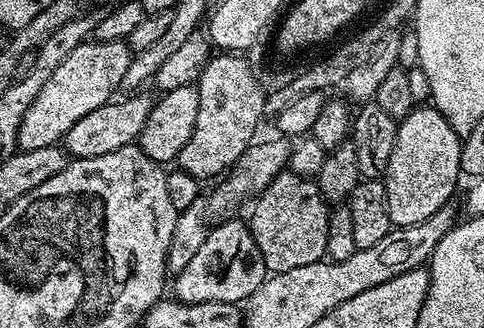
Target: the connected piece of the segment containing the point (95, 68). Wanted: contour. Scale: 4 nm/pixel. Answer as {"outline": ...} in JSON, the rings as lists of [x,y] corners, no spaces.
{"outline":[[[87,40],[74,48],[26,109],[25,118],[18,128],[17,147],[20,150],[33,150],[55,146],[66,132],[70,132],[77,120],[82,120],[82,116],[94,112],[94,108],[102,108],[102,104],[113,101],[115,94],[112,93],[121,89],[122,76],[126,76],[126,68],[130,68],[132,55],[127,41]]]}

